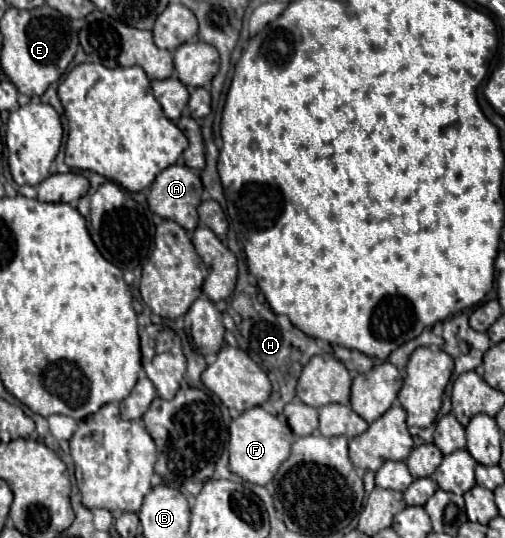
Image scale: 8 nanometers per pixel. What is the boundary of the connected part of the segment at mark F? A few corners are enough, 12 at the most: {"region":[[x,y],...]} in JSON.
{"region":[[262,407],[230,423],[230,471],[266,485],[294,437]]}

